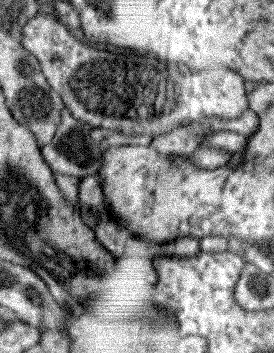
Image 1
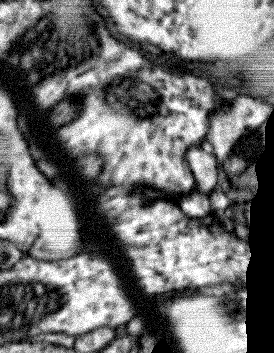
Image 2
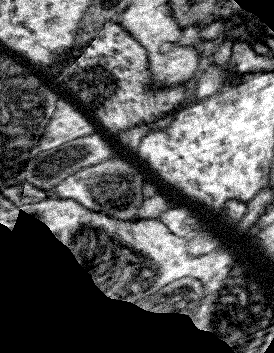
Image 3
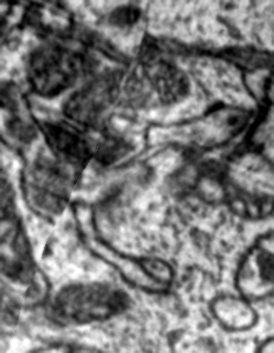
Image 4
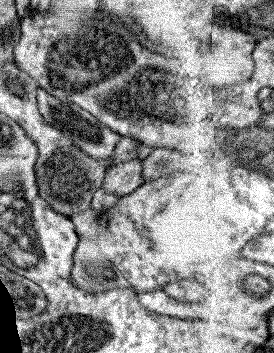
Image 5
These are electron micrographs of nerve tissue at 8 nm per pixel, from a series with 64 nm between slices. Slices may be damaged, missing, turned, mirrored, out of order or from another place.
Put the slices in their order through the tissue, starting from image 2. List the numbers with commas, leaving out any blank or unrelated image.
2, 3, 5, 4, 1

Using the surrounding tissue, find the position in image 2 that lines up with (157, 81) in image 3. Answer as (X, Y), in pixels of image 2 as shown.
(179, 153)

